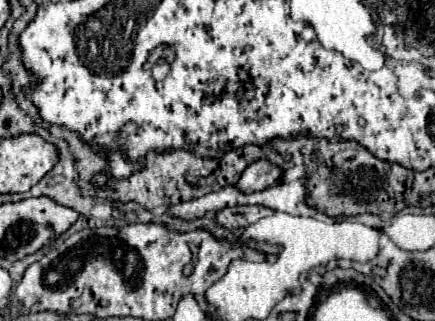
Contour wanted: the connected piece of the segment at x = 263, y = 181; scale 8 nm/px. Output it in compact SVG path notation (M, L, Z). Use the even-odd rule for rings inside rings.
M258 159L254 163L250 163L240 181L238 181L238 187L246 193L252 193L252 191L260 191L260 189L266 189L270 185L274 185L280 177L282 177L284 169L266 161L266 159Z

